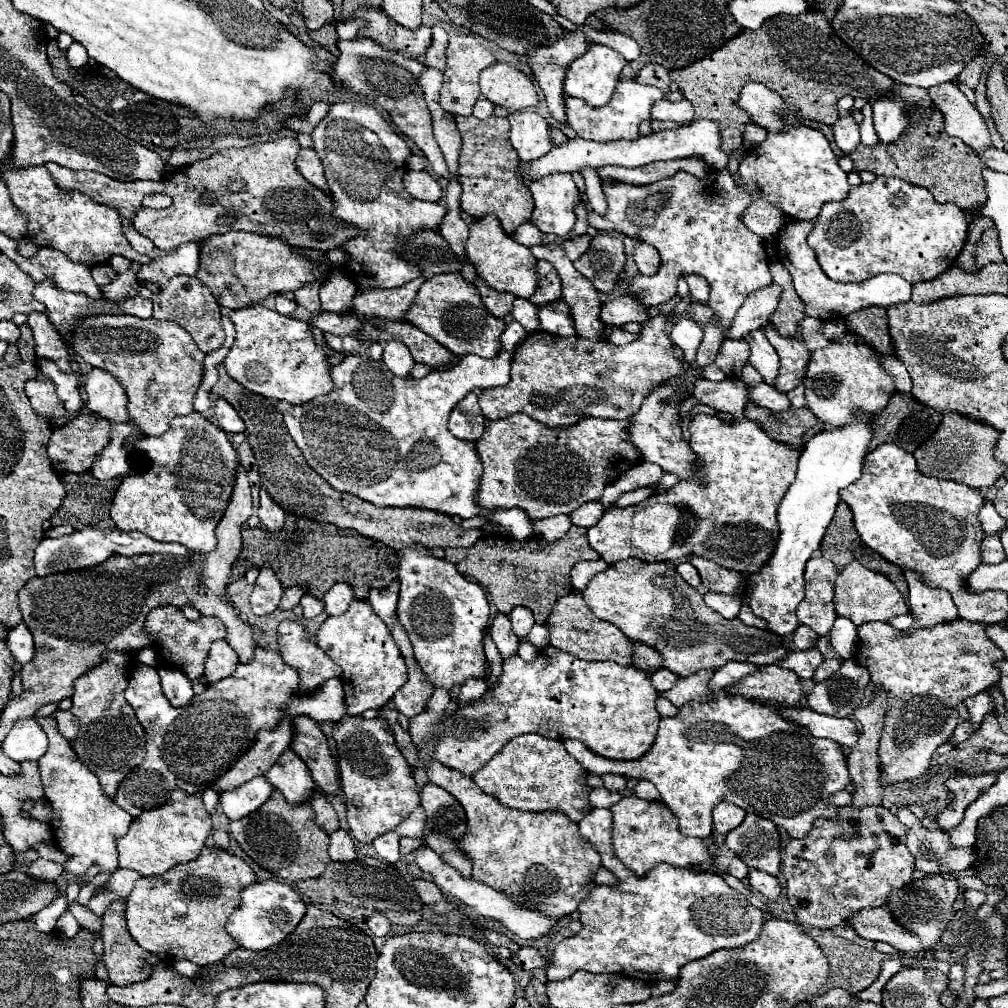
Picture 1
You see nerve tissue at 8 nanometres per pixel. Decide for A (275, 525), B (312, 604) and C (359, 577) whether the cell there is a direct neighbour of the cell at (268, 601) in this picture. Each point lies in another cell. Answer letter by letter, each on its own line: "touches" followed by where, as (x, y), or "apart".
A: apart
B: apart
C: touches (275, 574)

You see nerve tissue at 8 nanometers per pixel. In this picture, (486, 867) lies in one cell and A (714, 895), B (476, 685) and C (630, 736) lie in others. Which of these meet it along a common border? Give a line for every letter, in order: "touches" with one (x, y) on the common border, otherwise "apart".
A: touches (592, 843)
B: apart
C: touches (451, 767)

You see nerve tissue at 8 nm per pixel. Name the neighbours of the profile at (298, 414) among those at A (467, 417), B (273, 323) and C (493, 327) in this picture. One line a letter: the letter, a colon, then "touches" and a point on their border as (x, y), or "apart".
A: touches (448, 418)
B: touches (312, 398)
C: touches (485, 357)

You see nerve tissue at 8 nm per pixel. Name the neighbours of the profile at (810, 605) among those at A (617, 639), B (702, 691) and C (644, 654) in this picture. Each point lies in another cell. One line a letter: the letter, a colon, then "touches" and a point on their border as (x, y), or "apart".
A: apart
B: apart
C: apart

